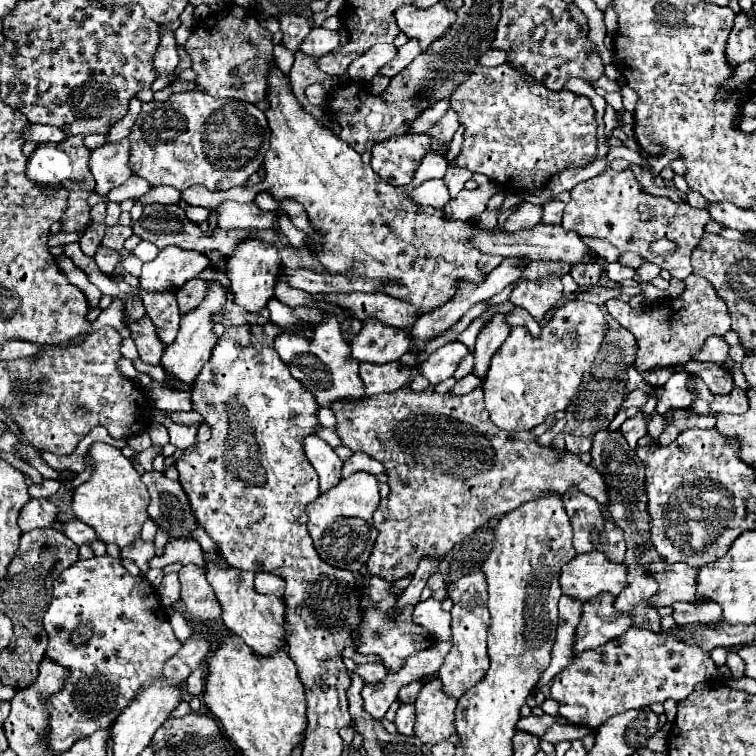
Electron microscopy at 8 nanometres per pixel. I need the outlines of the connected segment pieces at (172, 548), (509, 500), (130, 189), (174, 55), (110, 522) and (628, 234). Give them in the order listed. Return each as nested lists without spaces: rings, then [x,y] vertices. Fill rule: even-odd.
[[[192,537],[169,541],[162,556],[155,556],[150,562],[150,568],[164,568],[172,563],[187,565],[193,563],[205,567],[203,550],[199,543]]]
[[[407,387],[395,393],[379,393],[375,397],[363,397],[355,403],[335,401],[331,411],[337,419],[335,431],[341,443],[351,451],[363,451],[375,461],[385,465],[389,495],[381,499],[379,509],[373,513],[375,529],[379,531],[371,557],[367,559],[367,573],[395,583],[401,577],[409,577],[423,557],[447,555],[459,541],[471,535],[491,517],[499,517],[511,509],[517,509],[525,501],[539,499],[547,491],[565,493],[571,485],[577,485],[583,493],[607,503],[607,485],[603,475],[565,453],[559,457],[555,449],[539,445],[533,431],[507,433],[499,429],[483,403],[483,389],[475,389],[463,397],[453,393],[437,393],[433,389],[415,393]]]
[[[131,175],[131,177],[129,177],[129,181],[127,181],[125,185],[121,185],[119,189],[111,191],[111,193],[107,195],[107,199],[109,199],[109,201],[115,201],[115,203],[121,203],[121,201],[125,201],[125,199],[141,197],[141,195],[143,195],[143,193],[147,193],[149,189],[151,189],[151,185],[149,185],[145,179]]]
[[[167,31],[161,35],[161,43],[159,43],[159,49],[155,53],[153,65],[155,65],[157,81],[155,81],[155,85],[151,85],[151,89],[159,91],[159,89],[169,85],[169,81],[179,65],[179,53],[177,53],[177,43],[175,43],[173,31]]]
[[[93,443],[89,455],[95,461],[95,473],[89,481],[73,491],[75,517],[95,529],[97,539],[103,543],[115,543],[119,549],[131,545],[141,535],[141,527],[147,521],[149,493],[141,481],[141,473],[133,467],[131,459],[123,457],[117,447],[105,443]]]
[[[628,168],[617,172],[605,169],[593,179],[587,179],[571,189],[571,203],[567,203],[563,213],[563,229],[579,233],[579,237],[595,237],[609,241],[621,253],[633,251],[647,261],[667,269],[675,279],[685,279],[691,275],[691,251],[701,241],[705,233],[705,223],[711,219],[707,209],[695,209],[687,201],[675,203],[669,197],[651,195],[637,183],[633,171]],[[657,239],[669,239],[677,249],[667,255],[655,255],[651,243]]]

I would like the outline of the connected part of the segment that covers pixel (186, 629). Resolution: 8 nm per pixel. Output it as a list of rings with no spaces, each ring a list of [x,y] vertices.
[[[171,610],[168,621],[180,642],[185,641],[191,635],[192,629],[180,612]]]

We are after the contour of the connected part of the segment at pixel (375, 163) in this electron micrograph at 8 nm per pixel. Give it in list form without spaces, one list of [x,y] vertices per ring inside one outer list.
[[[425,133],[399,135],[373,145],[371,167],[389,185],[409,185],[427,153],[445,155],[447,149],[447,143],[435,143]]]

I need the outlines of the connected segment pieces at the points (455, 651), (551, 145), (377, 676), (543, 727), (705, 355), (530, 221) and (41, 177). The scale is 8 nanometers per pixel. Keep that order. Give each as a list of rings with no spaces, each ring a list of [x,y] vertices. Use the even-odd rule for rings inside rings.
[[[475,569],[467,577],[457,579],[449,585],[449,597],[453,601],[451,617],[453,617],[453,647],[439,669],[439,679],[443,681],[445,693],[459,699],[467,689],[475,685],[483,677],[489,665],[487,657],[487,627],[489,627],[489,613],[487,613],[487,579],[481,569]]]
[[[507,63],[499,67],[477,67],[471,77],[455,89],[449,103],[451,109],[457,111],[459,123],[465,127],[463,149],[453,165],[483,173],[489,179],[495,179],[495,183],[499,185],[517,185],[519,181],[525,181],[525,187],[519,187],[525,189],[521,193],[533,193],[535,189],[543,189],[553,175],[559,175],[565,169],[587,167],[597,157],[599,139],[595,109],[591,101],[571,91],[551,93],[551,89],[541,85],[541,81],[527,77],[527,73],[519,73],[519,69],[511,69],[511,65]]]
[[[367,663],[367,665],[357,665],[355,673],[359,673],[367,683],[377,683],[377,681],[385,679],[387,669],[379,663]]]
[[[529,715],[529,717],[521,717],[519,723],[517,723],[517,729],[523,729],[523,731],[529,731],[537,737],[543,737],[543,733],[553,725],[557,723],[557,717],[553,715]]]
[[[709,337],[703,345],[703,349],[693,355],[693,359],[697,361],[711,361],[711,363],[717,363],[721,367],[727,367],[727,369],[733,369],[735,367],[735,361],[729,357],[729,345],[725,343],[723,337]]]
[[[521,201],[517,205],[517,211],[513,211],[502,228],[496,231],[521,231],[521,229],[531,229],[531,225],[537,225],[541,221],[541,205],[533,205],[529,201]]]
[[[67,137],[67,141],[61,141],[55,145],[51,145],[51,143],[37,145],[37,149],[33,151],[33,155],[29,157],[29,163],[27,163],[27,177],[29,177],[29,181],[33,181],[33,185],[67,189],[67,193],[69,193],[67,209],[59,221],[61,231],[65,231],[65,233],[83,233],[89,223],[87,197],[95,191],[95,179],[91,177],[91,171],[87,167],[89,155],[91,155],[91,149],[85,147],[83,137]]]

